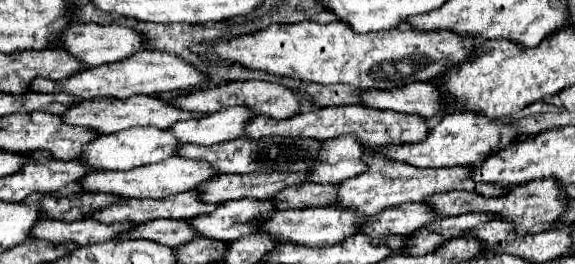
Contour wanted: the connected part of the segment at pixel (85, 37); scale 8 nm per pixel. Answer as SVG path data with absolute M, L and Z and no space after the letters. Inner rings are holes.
M72 23L62 35L58 45L70 51L74 57L78 57L82 63L86 63L86 67L98 67L106 63L118 63L122 59L128 59L136 51L144 49L144 35L140 31L132 31L130 27L122 27L122 25Z

